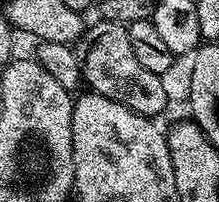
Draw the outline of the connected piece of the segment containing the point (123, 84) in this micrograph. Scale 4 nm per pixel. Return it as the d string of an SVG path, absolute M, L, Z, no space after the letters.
M102 20L96 23L96 26L88 25L84 29L83 37L77 43L83 82L92 91L124 105L143 117L158 119L165 108L165 93L160 75L149 72L149 68L137 61L137 55L129 44L126 26Z

